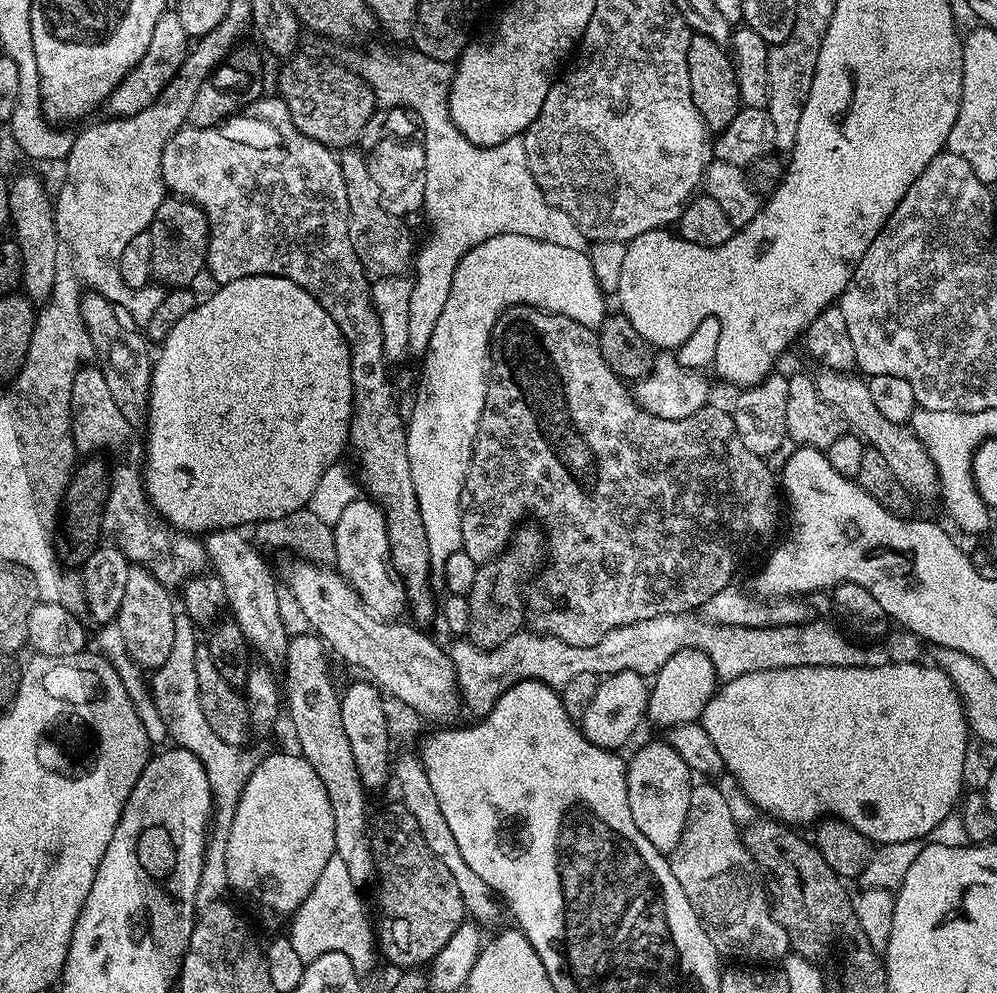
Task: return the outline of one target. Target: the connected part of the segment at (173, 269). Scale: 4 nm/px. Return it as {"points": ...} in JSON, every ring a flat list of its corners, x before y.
{"points":[[166,198,158,206,151,226,154,242,152,275,164,286,188,286,205,271,208,262,208,219,193,200]]}

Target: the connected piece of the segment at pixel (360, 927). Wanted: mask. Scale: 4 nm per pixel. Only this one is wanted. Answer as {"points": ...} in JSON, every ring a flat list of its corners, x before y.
{"points":[[338,858,326,862,326,870,322,870,322,878,314,884,314,890,302,902,298,911,292,913,290,923,292,932,290,939,294,950,298,950,298,958,306,962,314,958,322,958,322,954,341,952,350,958,350,962,358,970,365,970,372,964,372,948,374,952,374,928,368,925,368,916,364,913,364,902,360,898,361,889,350,878,346,870,346,862]]}

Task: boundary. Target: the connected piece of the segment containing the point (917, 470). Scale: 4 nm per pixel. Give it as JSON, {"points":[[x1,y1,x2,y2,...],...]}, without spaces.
{"points":[[821,367,819,371,820,373,815,373,814,376,818,394,822,394,822,398,830,402,830,406,834,406,836,411,844,417,845,425,859,436,867,447,878,450,878,454,886,458,886,466,894,470,894,476,898,478,898,482,902,482,902,486,908,488,913,497,935,497,940,491,938,470,928,451,922,446,922,442,912,433,911,427,908,424,890,422,890,418,882,415,878,411,878,405,874,403,874,398,870,395,867,383,859,375,851,371,835,372,834,369,825,367]]}

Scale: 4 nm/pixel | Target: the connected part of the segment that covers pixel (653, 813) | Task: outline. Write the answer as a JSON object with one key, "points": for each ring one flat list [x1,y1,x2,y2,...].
{"points":[[660,740,642,745,633,754,632,760,630,756,627,761,628,797,630,814,634,814,634,826,638,826,638,830,642,830,642,834,646,834,646,838,650,838,652,845,660,852,671,854,678,846,686,826,694,776,682,754,678,754,671,744]]}

